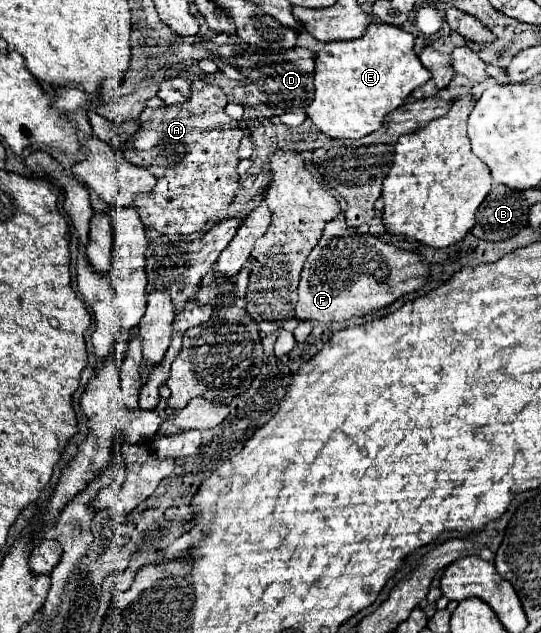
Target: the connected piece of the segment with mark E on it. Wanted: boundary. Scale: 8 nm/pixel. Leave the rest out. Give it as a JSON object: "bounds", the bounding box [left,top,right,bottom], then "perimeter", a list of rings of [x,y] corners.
{"bounds":[308,23,430,139],"perimeter":[[[372,23],[364,37],[354,41],[326,43],[316,57],[316,97],[308,107],[308,117],[316,129],[332,139],[360,139],[382,127],[388,113],[398,109],[410,93],[430,79],[430,71],[414,53],[414,37],[396,25]]]}

